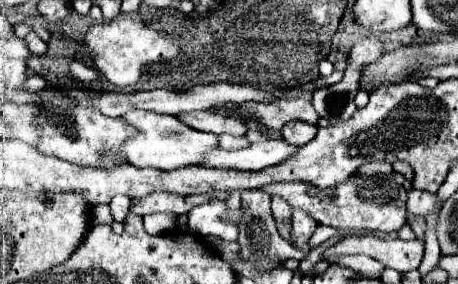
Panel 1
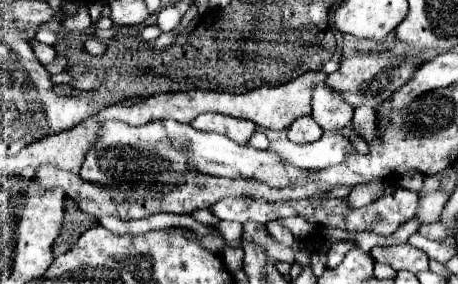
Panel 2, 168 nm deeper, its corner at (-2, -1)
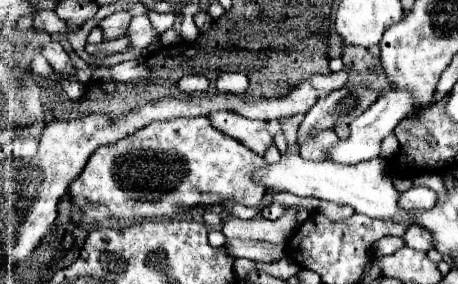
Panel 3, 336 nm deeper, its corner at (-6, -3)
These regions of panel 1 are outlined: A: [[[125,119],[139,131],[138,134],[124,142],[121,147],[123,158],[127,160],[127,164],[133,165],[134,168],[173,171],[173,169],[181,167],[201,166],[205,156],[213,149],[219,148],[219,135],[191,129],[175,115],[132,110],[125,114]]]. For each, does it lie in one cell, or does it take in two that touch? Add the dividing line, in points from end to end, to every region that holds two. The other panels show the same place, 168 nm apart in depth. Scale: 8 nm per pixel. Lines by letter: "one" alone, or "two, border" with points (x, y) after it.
A: one

